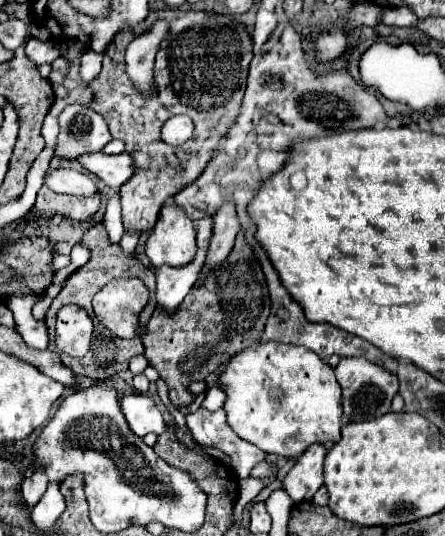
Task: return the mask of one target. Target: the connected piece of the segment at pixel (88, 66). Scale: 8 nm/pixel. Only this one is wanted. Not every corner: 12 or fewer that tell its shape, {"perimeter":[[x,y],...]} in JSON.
{"perimeter":[[88,48],[80,56],[80,78],[90,82],[102,70],[102,54]]}

